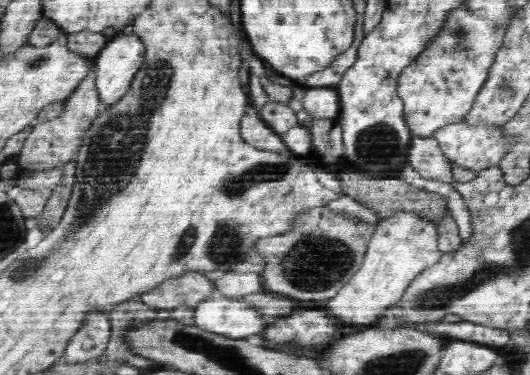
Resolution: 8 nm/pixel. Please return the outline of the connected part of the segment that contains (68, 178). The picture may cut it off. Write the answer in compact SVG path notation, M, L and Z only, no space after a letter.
M74 153L74 159L68 161L62 168L64 175L62 175L62 181L58 187L54 187L50 199L46 202L43 212L37 217L36 223L38 231L42 235L46 235L50 232L50 229L54 229L60 223L61 217L66 211L73 185L75 184L76 173L76 157L78 153Z

